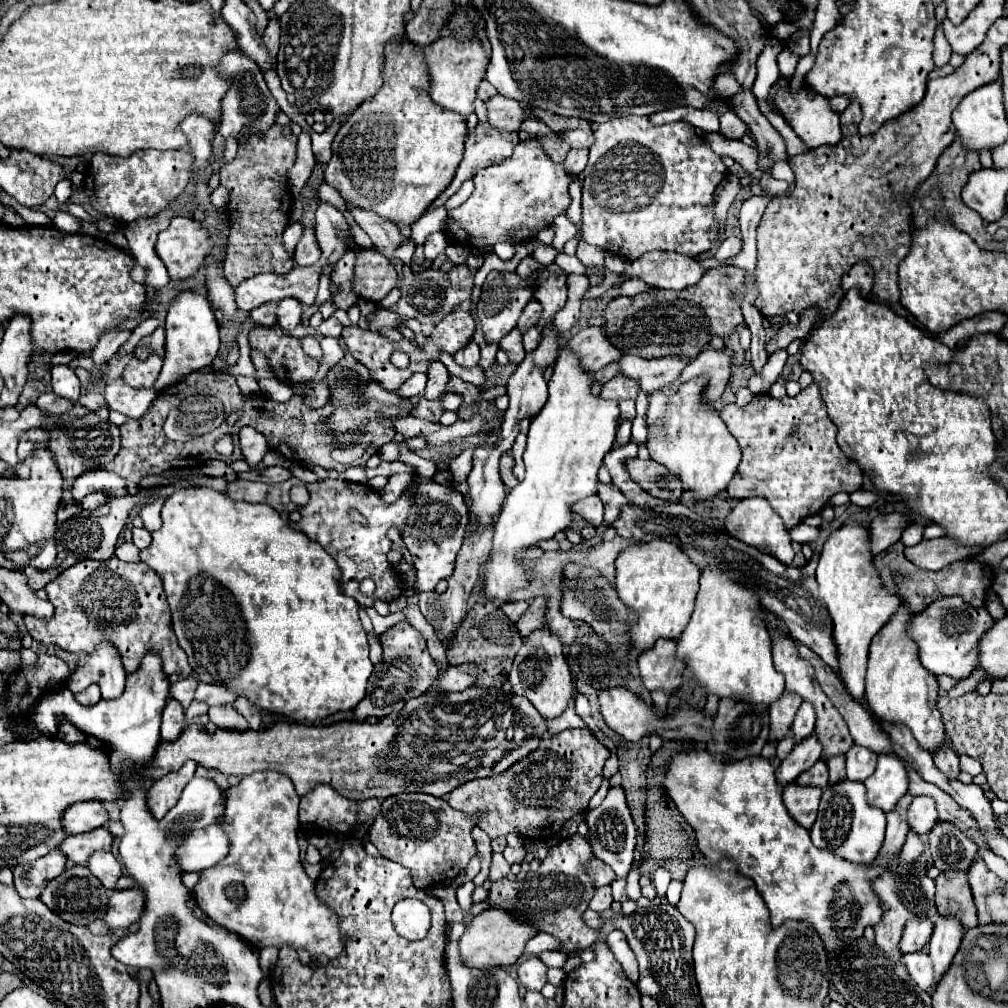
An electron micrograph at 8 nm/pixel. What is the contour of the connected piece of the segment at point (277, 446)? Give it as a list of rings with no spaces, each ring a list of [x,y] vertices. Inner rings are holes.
[[[339,338],[339,344],[345,350],[345,356],[327,374],[327,384],[331,388],[331,396],[329,396],[329,402],[319,410],[307,406],[303,396],[293,396],[289,402],[271,400],[265,394],[243,396],[237,384],[227,384],[227,382],[235,382],[235,378],[229,376],[225,380],[211,380],[209,372],[193,372],[175,386],[181,386],[181,398],[187,396],[187,394],[213,394],[213,396],[217,396],[225,404],[225,414],[227,416],[229,414],[239,416],[235,428],[237,426],[243,428],[245,424],[255,428],[257,432],[261,432],[267,438],[267,446],[271,450],[279,452],[281,456],[285,456],[287,460],[295,460],[295,462],[301,462],[301,464],[303,462],[313,462],[313,464],[319,464],[323,468],[335,468],[337,472],[343,472],[343,470],[347,470],[347,466],[335,462],[333,456],[331,456],[331,452],[335,448],[347,448],[351,444],[357,444],[365,434],[371,434],[373,440],[369,442],[365,454],[357,460],[357,464],[365,464],[371,454],[377,454],[383,444],[393,440],[391,436],[393,436],[395,430],[393,430],[393,426],[387,426],[383,430],[381,416],[383,418],[409,416],[411,410],[415,408],[415,402],[409,400],[409,398],[399,396],[397,392],[385,390],[379,382],[375,382],[371,378],[369,370],[363,364],[359,364],[347,352],[347,346],[343,344],[343,338]],[[183,386],[189,388],[187,394],[183,394]]]

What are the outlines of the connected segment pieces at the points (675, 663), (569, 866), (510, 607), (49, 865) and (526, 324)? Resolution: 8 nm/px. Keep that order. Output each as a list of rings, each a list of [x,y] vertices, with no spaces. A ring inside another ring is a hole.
[[[659,638],[655,646],[639,656],[639,672],[649,692],[661,690],[673,694],[683,682],[683,664],[675,658],[677,642]]]
[[[573,834],[565,838],[561,844],[549,848],[549,854],[543,860],[539,872],[529,870],[525,874],[525,880],[503,878],[493,882],[487,902],[491,908],[501,908],[509,912],[515,920],[531,924],[537,932],[545,932],[557,938],[561,942],[559,952],[563,954],[591,948],[597,942],[597,930],[587,928],[581,920],[583,912],[589,906],[591,896],[595,894],[593,880],[583,870],[589,858],[593,858],[589,842],[583,836]],[[587,888],[589,888],[589,896],[587,896]]]
[[[507,602],[507,604],[501,604],[499,608],[505,612],[505,616],[511,618],[511,622],[517,622],[523,616],[523,612],[529,608],[529,604],[527,602]]]
[[[55,848],[35,862],[15,866],[13,868],[15,890],[19,892],[21,898],[39,898],[47,882],[65,870],[65,862],[67,858],[59,852],[59,848]]]
[[[533,298],[529,304],[527,304],[527,308],[523,308],[523,312],[521,312],[521,318],[519,318],[519,322],[517,322],[517,328],[521,330],[521,334],[525,334],[529,328],[533,328],[535,324],[537,324],[537,320],[539,320],[539,316],[541,316],[541,304]]]

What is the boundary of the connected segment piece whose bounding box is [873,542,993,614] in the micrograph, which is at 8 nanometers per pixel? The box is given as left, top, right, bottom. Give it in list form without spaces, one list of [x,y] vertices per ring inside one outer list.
[[[895,542],[891,548],[879,552],[873,558],[873,566],[879,572],[883,588],[889,590],[891,594],[899,596],[899,600],[903,604],[907,604],[913,614],[925,610],[927,604],[937,600],[939,596],[963,596],[965,602],[975,608],[985,604],[985,592],[993,582],[993,572],[987,566],[983,566],[983,564],[951,564],[951,566],[945,566],[943,570],[929,572],[929,570],[921,570],[913,562],[909,562],[905,558],[903,550],[905,550],[903,542]]]

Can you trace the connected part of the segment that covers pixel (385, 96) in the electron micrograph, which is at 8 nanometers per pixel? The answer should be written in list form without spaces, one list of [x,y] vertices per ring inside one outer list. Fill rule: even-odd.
[[[395,38],[385,44],[385,64],[381,74],[383,88],[379,88],[373,98],[365,100],[353,112],[353,116],[341,124],[331,146],[333,156],[323,172],[323,180],[333,186],[351,206],[375,212],[397,226],[413,226],[453,180],[455,168],[463,158],[467,126],[463,116],[431,102],[427,94],[429,78],[423,52],[407,38]]]

